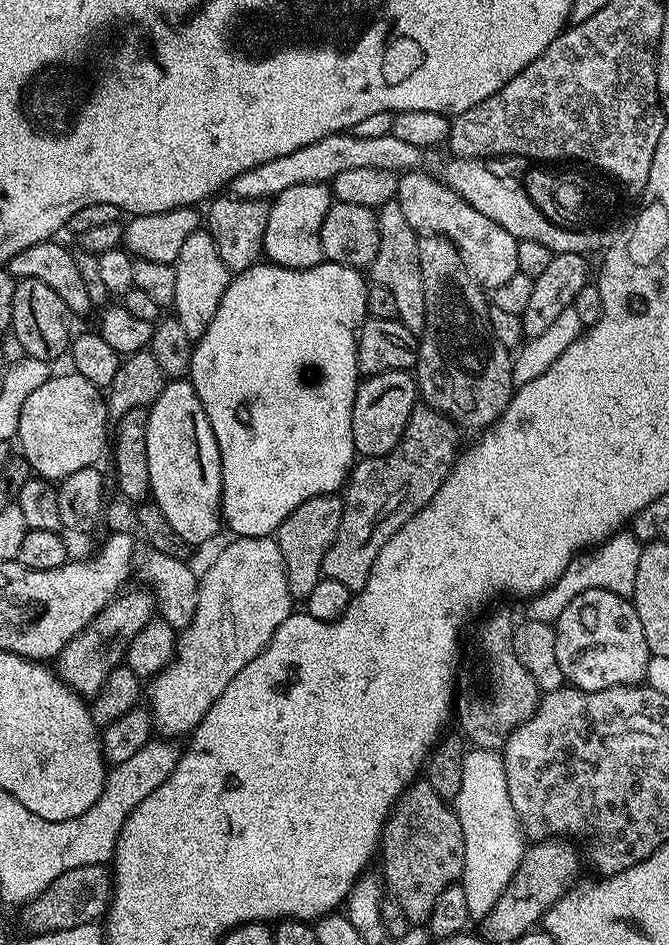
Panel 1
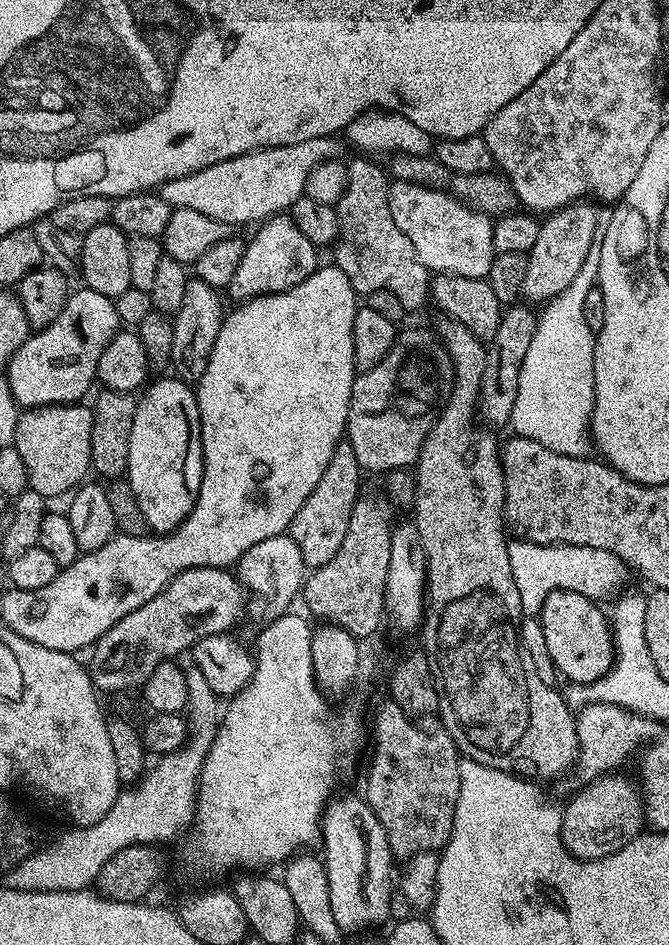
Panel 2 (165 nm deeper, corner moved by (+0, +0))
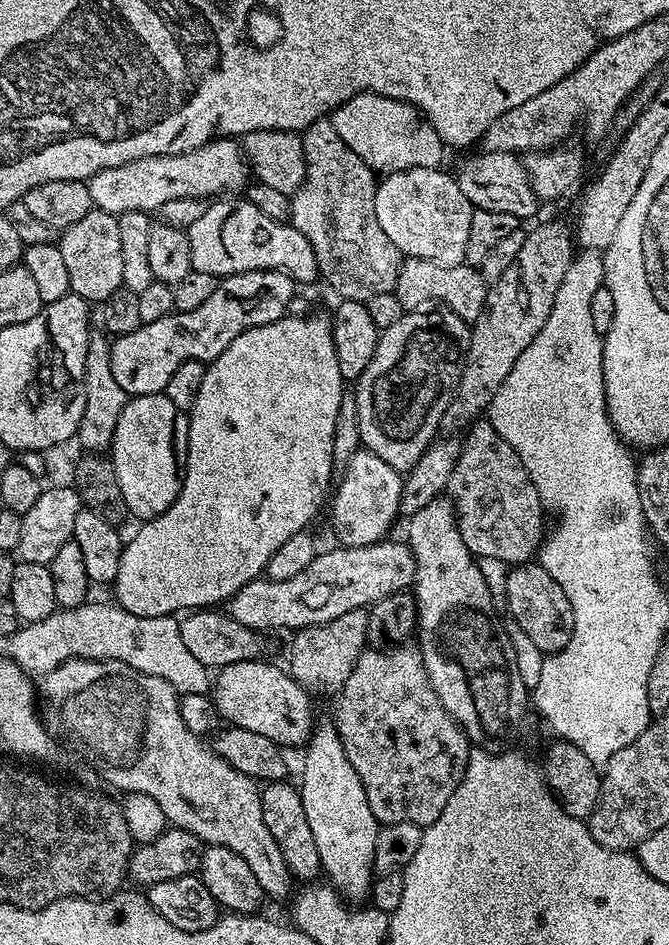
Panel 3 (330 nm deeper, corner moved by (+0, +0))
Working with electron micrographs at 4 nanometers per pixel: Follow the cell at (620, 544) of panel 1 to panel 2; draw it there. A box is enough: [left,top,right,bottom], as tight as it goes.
[508,538,626,618]

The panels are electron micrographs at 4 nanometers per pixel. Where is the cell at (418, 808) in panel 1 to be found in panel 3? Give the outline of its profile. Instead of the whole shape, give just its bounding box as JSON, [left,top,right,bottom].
[334,646,470,830]

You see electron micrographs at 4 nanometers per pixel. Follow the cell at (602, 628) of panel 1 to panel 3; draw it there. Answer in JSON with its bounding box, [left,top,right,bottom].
[502,562,572,654]

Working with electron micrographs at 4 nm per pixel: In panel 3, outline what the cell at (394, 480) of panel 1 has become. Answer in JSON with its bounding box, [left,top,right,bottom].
[287,608,369,693]

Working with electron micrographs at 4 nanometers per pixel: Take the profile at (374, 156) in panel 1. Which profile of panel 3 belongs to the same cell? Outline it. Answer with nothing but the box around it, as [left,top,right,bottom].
[86,138,250,217]

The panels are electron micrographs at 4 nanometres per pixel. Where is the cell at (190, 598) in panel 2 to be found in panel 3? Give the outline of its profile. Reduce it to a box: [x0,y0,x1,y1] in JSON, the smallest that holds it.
[226,538,416,634]

